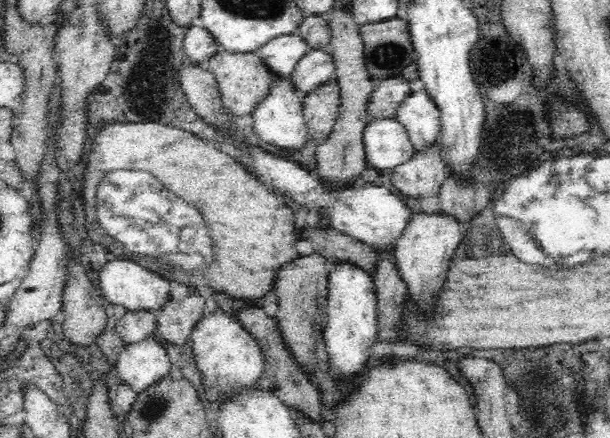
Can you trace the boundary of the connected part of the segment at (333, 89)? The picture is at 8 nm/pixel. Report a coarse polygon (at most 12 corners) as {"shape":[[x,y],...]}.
{"shape":[[327,80],[304,100],[310,138],[324,141],[341,109],[338,80]]}

